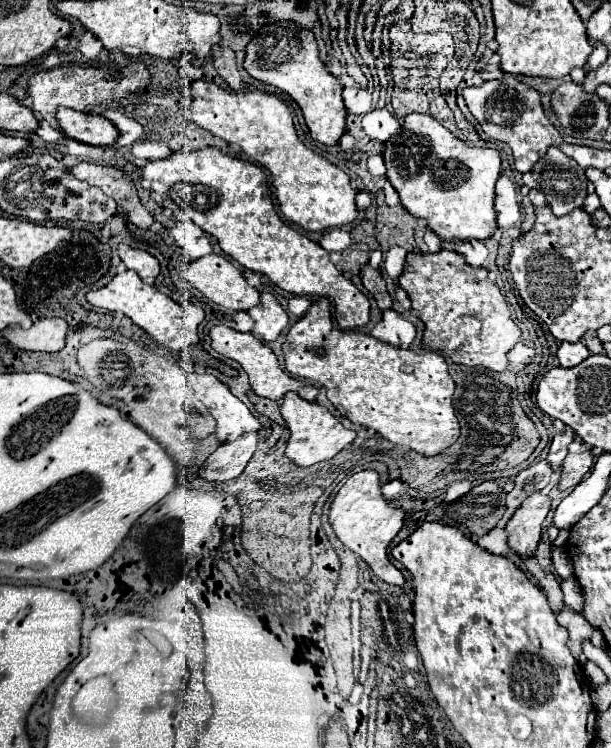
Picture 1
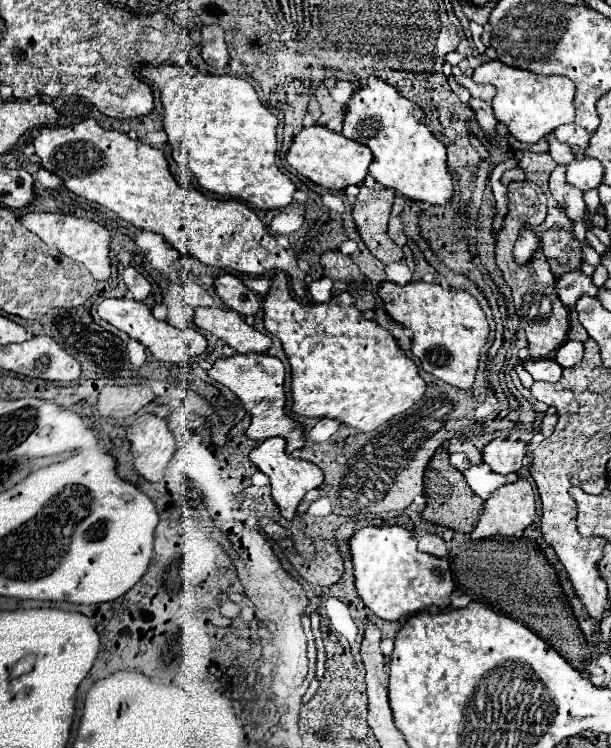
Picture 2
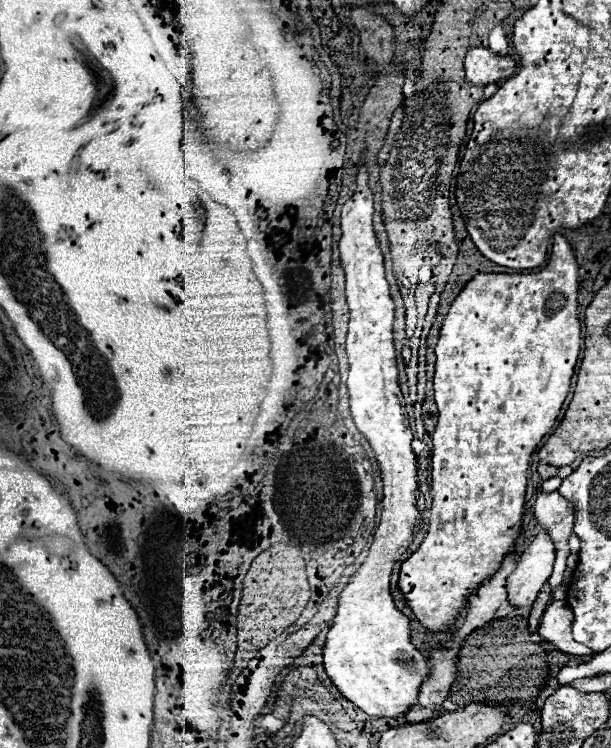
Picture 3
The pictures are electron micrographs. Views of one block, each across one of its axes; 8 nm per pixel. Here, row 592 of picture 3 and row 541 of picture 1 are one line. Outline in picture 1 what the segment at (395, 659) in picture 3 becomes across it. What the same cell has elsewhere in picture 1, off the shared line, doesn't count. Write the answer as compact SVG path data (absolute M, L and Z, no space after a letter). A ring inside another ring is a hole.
M364 470L352 474L334 496L328 518L336 538L354 554L358 554L382 582L392 586L404 586L402 572L388 558L388 544L404 526L404 510L384 500L376 472Z

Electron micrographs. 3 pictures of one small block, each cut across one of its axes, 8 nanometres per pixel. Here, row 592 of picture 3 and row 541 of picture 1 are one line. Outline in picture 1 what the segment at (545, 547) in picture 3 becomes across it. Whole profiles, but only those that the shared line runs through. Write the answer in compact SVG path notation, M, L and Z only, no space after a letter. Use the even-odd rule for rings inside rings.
M542 492L530 494L516 508L512 520L508 520L506 524L510 550L514 550L522 558L528 558L536 552L548 510L550 510L550 498Z

